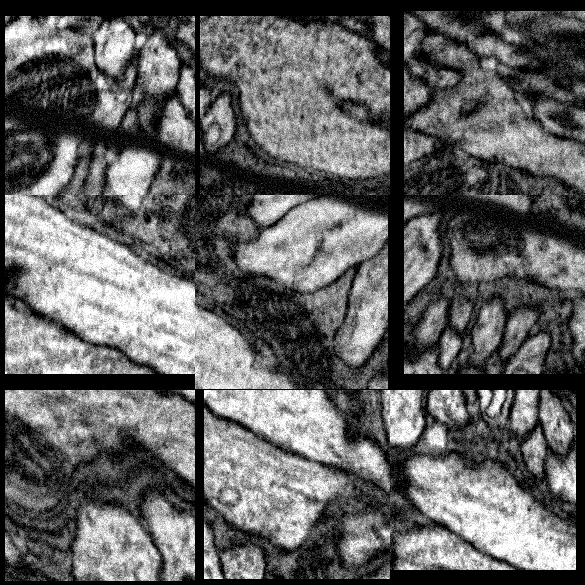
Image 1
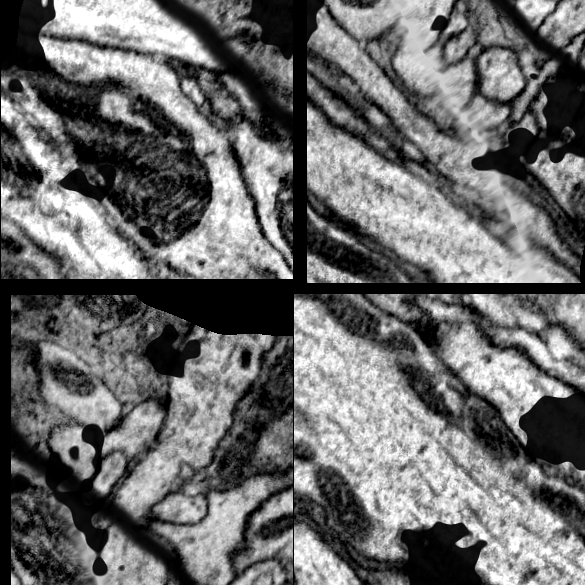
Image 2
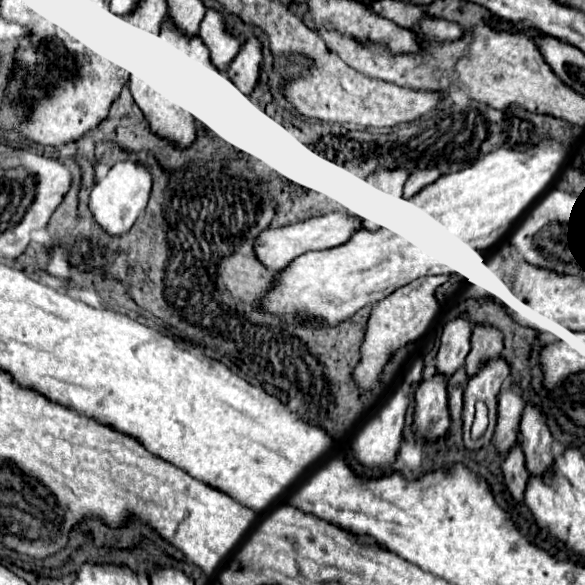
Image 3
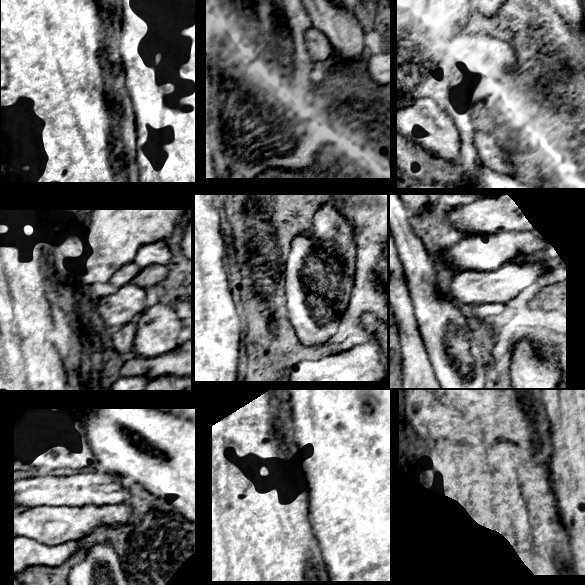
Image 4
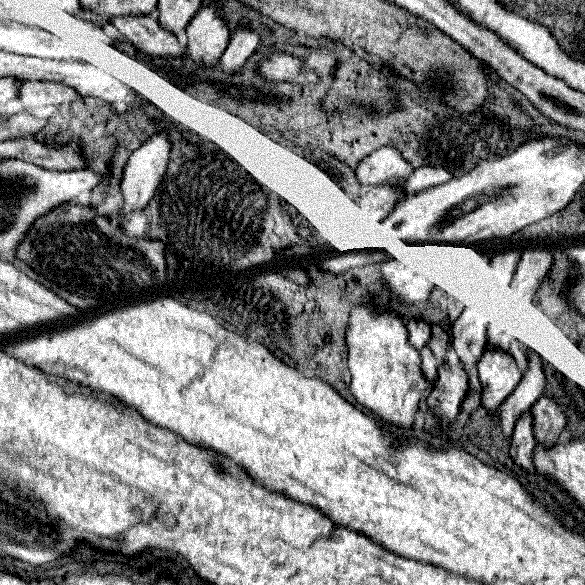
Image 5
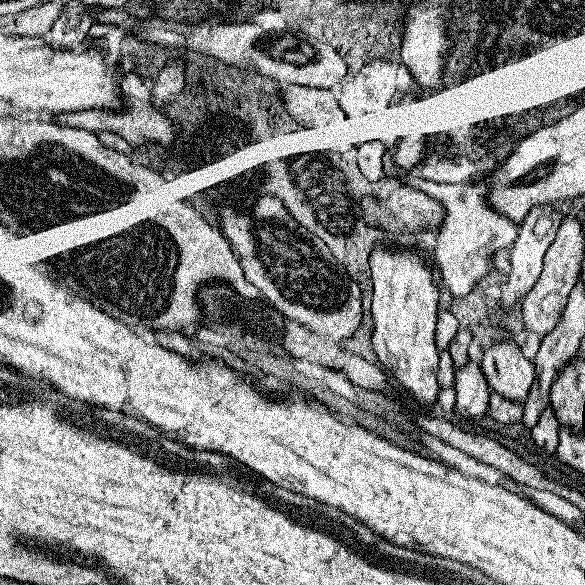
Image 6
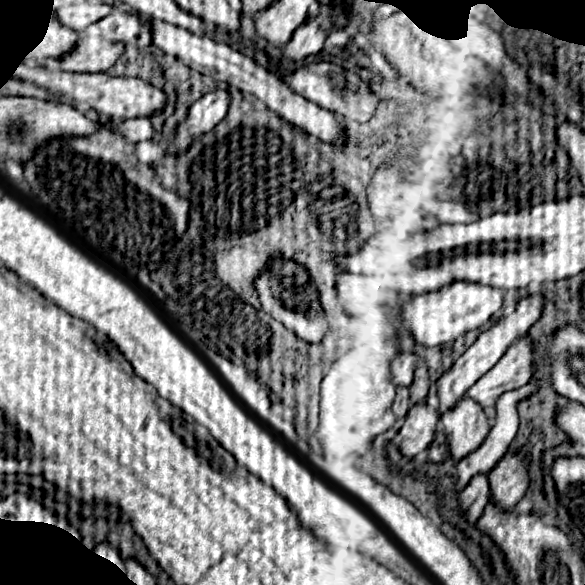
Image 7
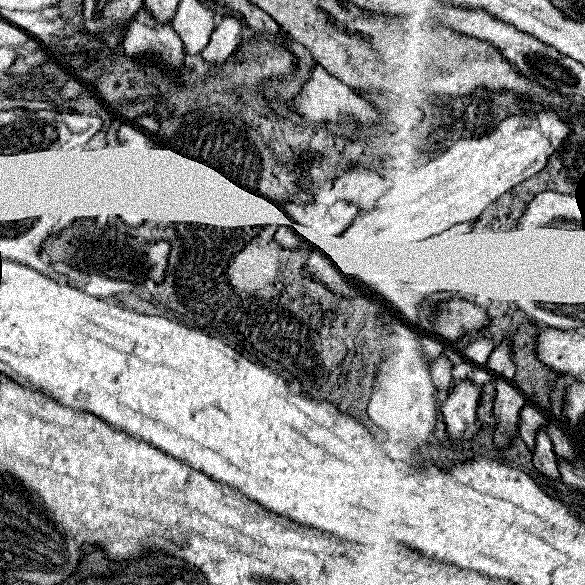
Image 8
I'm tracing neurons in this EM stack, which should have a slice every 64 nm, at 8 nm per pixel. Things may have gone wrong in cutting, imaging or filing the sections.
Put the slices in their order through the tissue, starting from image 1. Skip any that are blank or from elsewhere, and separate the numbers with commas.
1, 3, 8, 5, 7, 4, 6, 2

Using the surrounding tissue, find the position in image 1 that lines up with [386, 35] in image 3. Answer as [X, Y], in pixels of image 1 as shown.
[367, 77]

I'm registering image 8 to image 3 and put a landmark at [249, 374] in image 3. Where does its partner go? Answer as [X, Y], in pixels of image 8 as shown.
[251, 356]

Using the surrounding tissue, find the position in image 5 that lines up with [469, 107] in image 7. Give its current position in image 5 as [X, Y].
[426, 66]

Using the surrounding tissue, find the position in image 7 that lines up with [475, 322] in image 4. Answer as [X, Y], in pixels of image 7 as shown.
[339, 55]

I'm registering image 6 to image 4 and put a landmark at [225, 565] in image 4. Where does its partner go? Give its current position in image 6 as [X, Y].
[49, 499]

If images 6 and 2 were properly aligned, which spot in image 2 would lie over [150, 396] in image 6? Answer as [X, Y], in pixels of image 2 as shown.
[436, 322]

